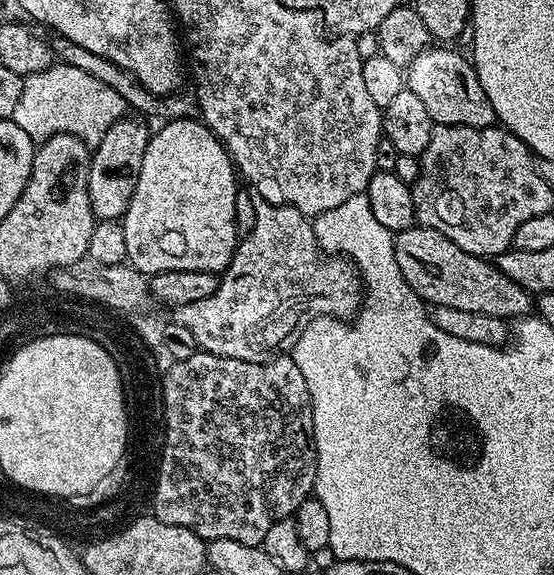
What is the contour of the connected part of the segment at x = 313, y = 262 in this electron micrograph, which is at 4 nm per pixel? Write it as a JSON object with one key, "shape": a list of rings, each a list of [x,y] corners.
{"shape":[[[256,197],[254,229],[250,229],[250,233],[237,242],[236,251],[228,262],[228,268],[219,276],[214,293],[210,293],[210,297],[202,297],[202,301],[175,308],[174,321],[178,325],[186,325],[186,329],[194,333],[194,341],[199,350],[235,359],[242,353],[250,353],[250,362],[258,363],[258,341],[262,339],[264,343],[264,339],[276,337],[276,329],[284,327],[286,323],[298,323],[302,315],[294,313],[294,307],[302,301],[302,297],[310,297],[312,293],[328,295],[342,291],[362,291],[360,271],[356,264],[342,255],[329,255],[320,250],[309,216],[293,207]]]}

